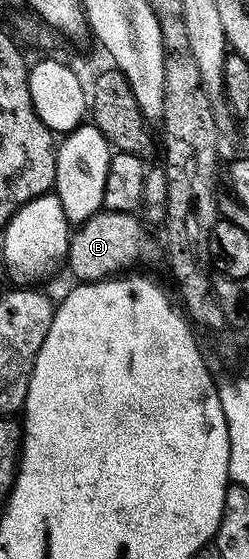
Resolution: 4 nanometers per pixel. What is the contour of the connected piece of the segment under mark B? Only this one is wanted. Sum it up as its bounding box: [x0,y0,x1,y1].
[66,209,154,282]

